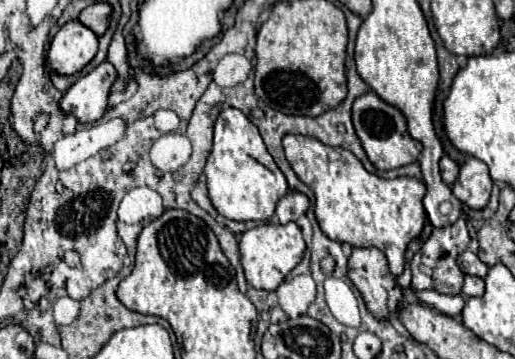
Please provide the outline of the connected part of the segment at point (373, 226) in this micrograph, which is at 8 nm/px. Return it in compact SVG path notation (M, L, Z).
M287 134L283 138L283 148L287 154L287 160L301 182L311 186L315 192L315 216L321 226L321 230L337 242L345 242L352 247L376 247L385 254L389 262L391 274L399 276L405 266L405 252L409 242L417 240L421 236L421 230L425 226L425 210L423 210L423 196L425 196L425 184L417 178L401 176L395 180L379 178L363 168L363 164L345 148L331 148L323 142L303 136L303 134Z

